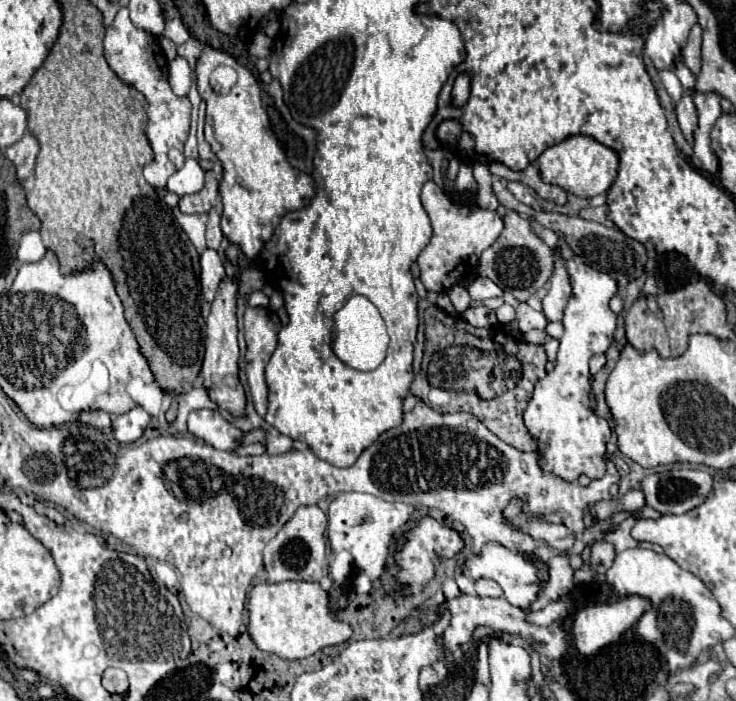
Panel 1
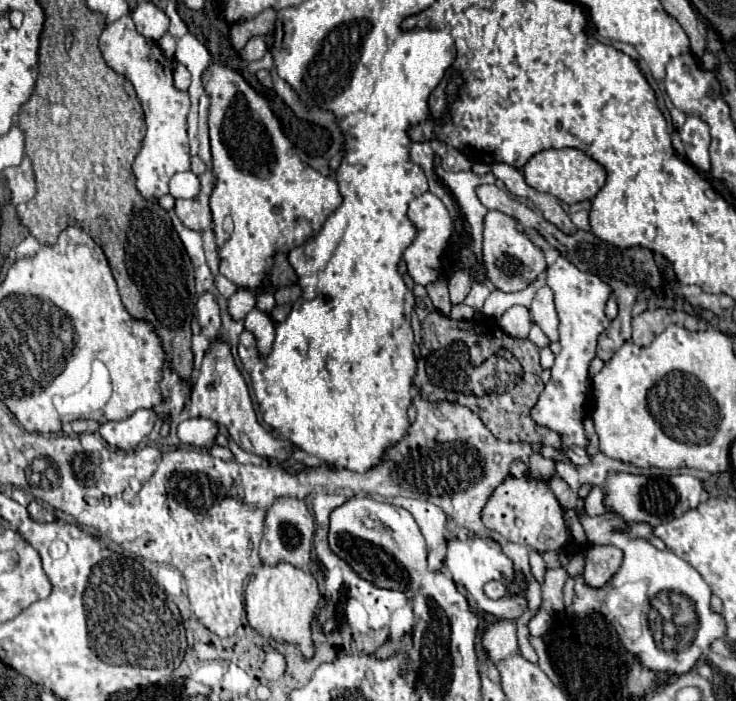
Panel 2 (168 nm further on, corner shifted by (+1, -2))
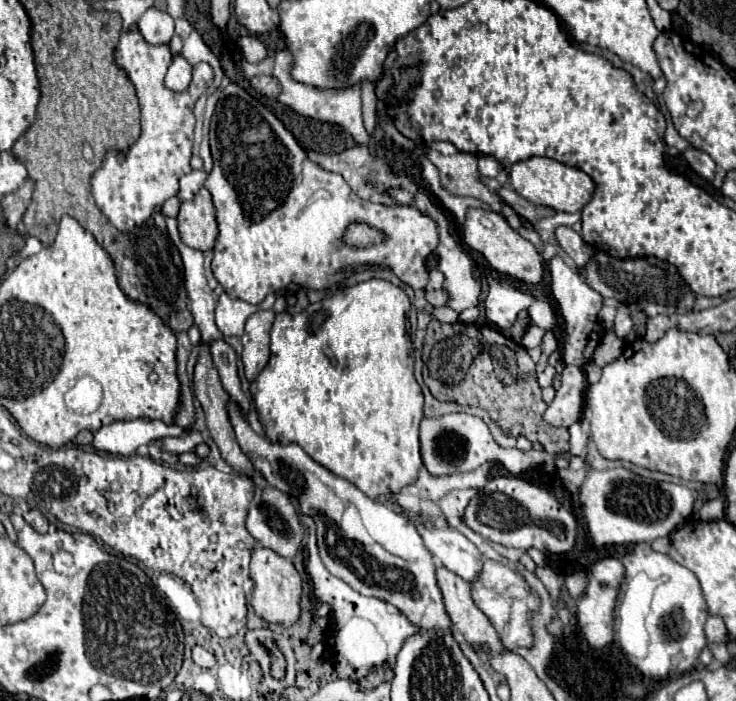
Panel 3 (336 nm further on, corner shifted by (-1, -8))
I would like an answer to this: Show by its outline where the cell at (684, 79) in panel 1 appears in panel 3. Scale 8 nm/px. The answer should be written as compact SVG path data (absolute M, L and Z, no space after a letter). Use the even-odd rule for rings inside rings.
M688 147L688 151L684 153L684 159L688 161L688 165L706 181L714 179L714 171L716 171L716 163L712 161L712 157L708 157L708 153L702 153L698 149Z

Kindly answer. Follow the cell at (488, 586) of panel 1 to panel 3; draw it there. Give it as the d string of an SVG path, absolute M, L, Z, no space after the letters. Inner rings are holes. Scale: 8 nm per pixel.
M486 559L480 575L470 583L470 587L472 587L472 599L474 599L476 607L488 617L492 627L498 631L504 651L512 651L516 647L530 649L534 645L530 617L538 611L540 597L530 589L530 585L526 583L526 579L522 575L518 575L516 571L512 571L510 567L494 561L494 559Z

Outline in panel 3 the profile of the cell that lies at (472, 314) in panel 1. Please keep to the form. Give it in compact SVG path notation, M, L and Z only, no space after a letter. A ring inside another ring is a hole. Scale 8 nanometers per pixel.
M448 305L434 309L432 315L434 315L434 319L438 319L440 323L456 323L456 321L458 321L458 313L452 311L452 309L448 309Z

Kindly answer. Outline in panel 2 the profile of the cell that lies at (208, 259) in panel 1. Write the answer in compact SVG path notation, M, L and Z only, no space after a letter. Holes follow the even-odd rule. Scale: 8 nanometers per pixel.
M206 291L198 297L198 321L210 341L218 337L218 333L220 333L220 307L210 291Z

